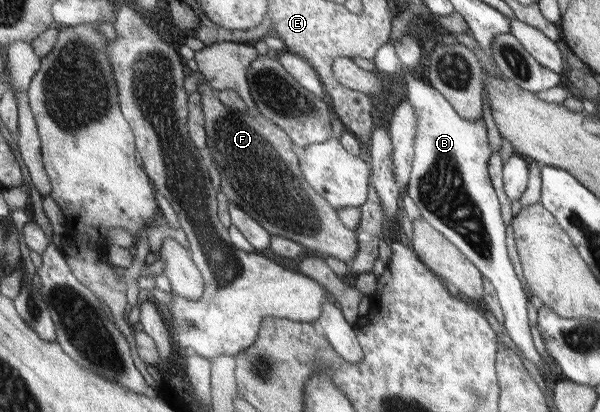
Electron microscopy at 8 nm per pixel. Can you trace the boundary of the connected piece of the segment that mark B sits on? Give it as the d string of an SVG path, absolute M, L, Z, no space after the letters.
M391 44L381 45L372 63L376 72L398 73L406 86L406 100L413 105L417 119L411 172L405 186L408 197L418 207L420 218L455 245L490 282L502 309L505 340L520 348L524 359L536 369L544 370L545 364L532 344L526 319L526 295L506 253L504 223L486 171L491 145L483 118L461 118L439 91L402 65Z

